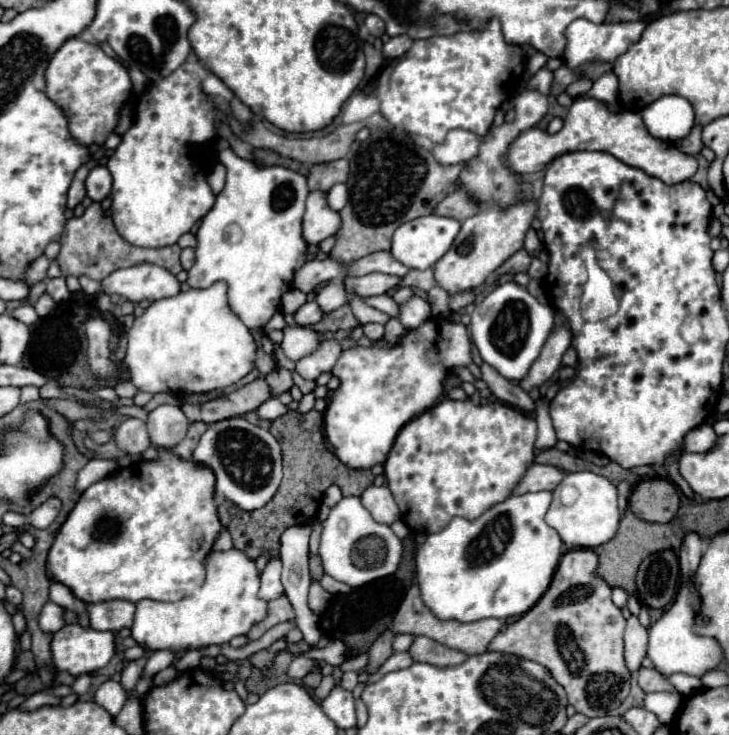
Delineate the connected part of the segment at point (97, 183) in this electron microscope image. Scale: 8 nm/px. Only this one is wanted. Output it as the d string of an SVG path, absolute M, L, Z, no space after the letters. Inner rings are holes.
M94 167L86 177L86 193L92 201L102 201L110 195L112 189L112 177L106 167Z

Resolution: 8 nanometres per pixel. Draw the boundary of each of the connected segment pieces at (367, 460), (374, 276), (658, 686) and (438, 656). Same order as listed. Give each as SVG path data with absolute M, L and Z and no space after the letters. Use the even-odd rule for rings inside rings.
M428 319L420 329L408 331L402 341L394 343L388 349L368 349L368 347L352 347L342 353L336 367L332 369L332 375L336 375L342 385L332 393L328 403L328 417L324 413L324 427L326 427L326 439L334 447L336 457L354 469L370 469L376 463L384 463L386 453L390 451L394 437L406 425L406 421L412 421L422 411L430 409L434 403L440 401L444 389L442 381L446 373L456 365L470 365L470 339L466 333L466 327L462 323L450 323L448 319Z
M370 273L364 277L348 277L344 281L346 291L350 295L360 295L360 297L372 297L372 295L384 295L390 289L400 285L400 277L394 275L384 275L384 273Z
M640 669L638 671L638 683L646 693L654 693L654 691L666 691L666 693L674 693L676 689L654 669Z
M416 637L412 647L410 647L410 655L414 661L422 661L422 663L430 663L430 665L438 665L438 667L450 667L450 665L460 665L462 659L466 659L466 653L450 649L430 637Z

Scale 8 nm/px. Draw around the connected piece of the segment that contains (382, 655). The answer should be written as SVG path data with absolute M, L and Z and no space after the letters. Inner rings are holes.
M386 629L374 643L372 643L372 647L370 647L370 661L368 661L368 667L366 667L366 671L370 671L370 673L374 673L374 671L378 671L380 667L382 667L382 663L394 653L392 651L392 641L394 641L394 631L392 629Z

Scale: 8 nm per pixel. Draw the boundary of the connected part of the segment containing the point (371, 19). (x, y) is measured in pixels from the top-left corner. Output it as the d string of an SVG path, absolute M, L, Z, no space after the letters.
M368 15L364 25L368 27L370 35L374 35L374 37L382 37L384 35L384 21L378 15Z

